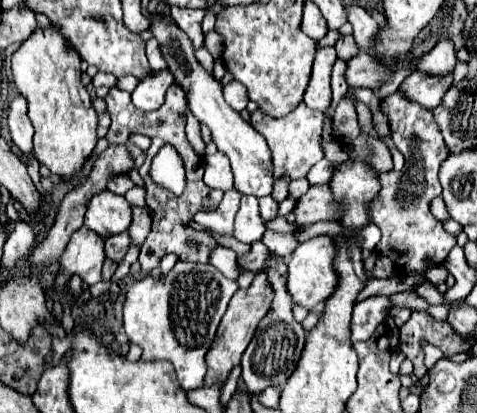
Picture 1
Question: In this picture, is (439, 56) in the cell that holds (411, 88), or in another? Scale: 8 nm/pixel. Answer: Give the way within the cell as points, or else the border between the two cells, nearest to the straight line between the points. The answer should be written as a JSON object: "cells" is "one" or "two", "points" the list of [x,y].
{"cells":"two","points":[[418,70],[427,71],[427,74],[432,74],[439,77],[444,77],[445,74],[453,72]]}

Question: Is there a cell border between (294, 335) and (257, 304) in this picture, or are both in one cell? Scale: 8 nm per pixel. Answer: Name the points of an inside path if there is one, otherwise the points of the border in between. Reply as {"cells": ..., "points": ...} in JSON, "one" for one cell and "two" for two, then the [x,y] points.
{"cells":"two","points":[[241,362],[244,351],[246,351],[250,341],[254,338],[259,322],[267,315],[273,303],[273,289],[268,283],[266,274],[261,272]]}

